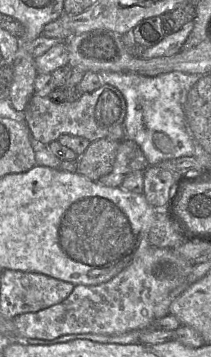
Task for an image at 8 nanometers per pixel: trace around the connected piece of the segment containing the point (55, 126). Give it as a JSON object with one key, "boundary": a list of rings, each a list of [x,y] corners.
{"boundary":[[[104,84],[98,89],[83,93],[73,102],[53,102],[48,96],[33,95],[24,111],[25,122],[33,138],[49,145],[63,134],[83,137],[90,142],[105,138],[109,132],[124,123],[126,101],[114,86]]]}

